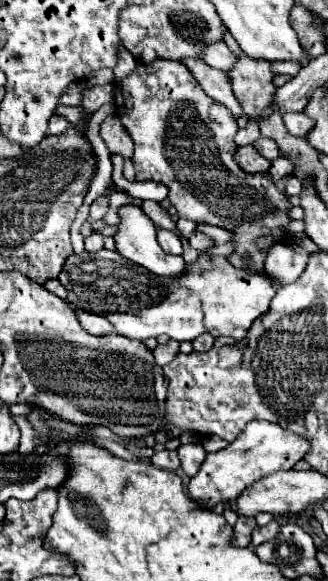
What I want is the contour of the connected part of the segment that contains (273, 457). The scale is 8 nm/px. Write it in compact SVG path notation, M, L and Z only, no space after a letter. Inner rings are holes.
M252 420L246 424L242 434L224 450L206 454L206 460L202 462L198 474L190 480L190 498L204 500L208 506L216 506L218 502L230 502L236 498L236 494L240 494L240 490L244 490L244 486L250 486L262 476L278 470L292 470L294 464L308 454L308 450L310 444L302 436L288 432L272 422Z

